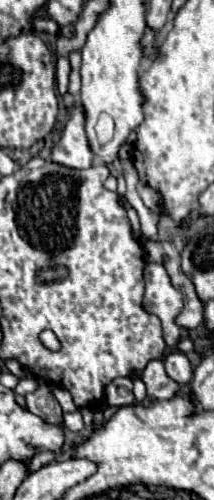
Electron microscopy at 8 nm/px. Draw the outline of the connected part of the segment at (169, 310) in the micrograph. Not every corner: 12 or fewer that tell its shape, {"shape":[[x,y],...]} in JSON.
{"shape":[[145,266],[143,308],[161,318],[167,348],[187,354],[175,318],[183,296],[171,286],[165,268]]}

